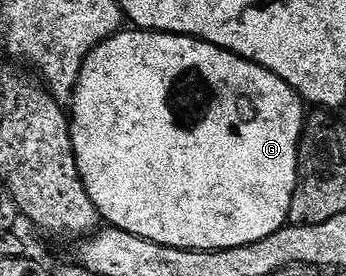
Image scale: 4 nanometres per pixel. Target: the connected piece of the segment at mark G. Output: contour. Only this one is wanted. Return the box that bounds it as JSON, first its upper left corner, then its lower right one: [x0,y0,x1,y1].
[69,28,305,250]

